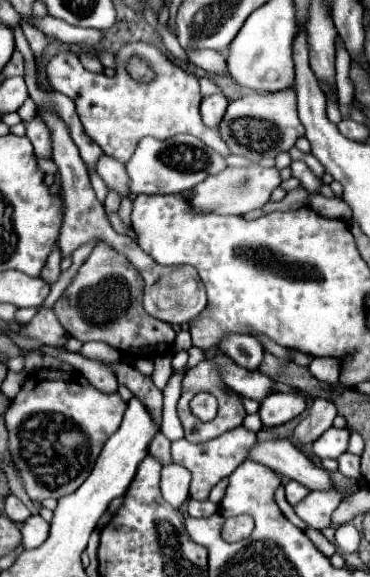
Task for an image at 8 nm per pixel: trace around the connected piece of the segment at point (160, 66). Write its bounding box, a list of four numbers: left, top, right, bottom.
[47,43,231,163]

